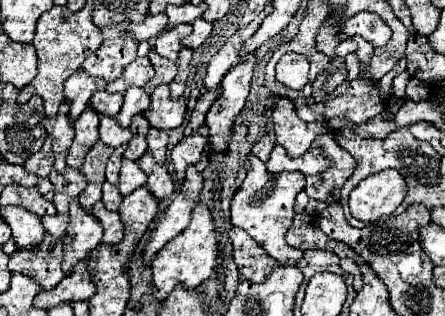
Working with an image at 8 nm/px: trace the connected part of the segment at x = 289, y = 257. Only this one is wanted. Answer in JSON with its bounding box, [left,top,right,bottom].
[232,154,304,262]

